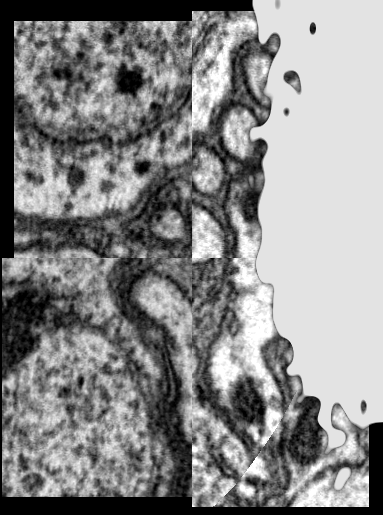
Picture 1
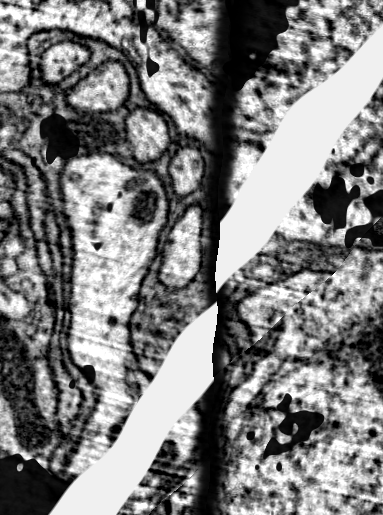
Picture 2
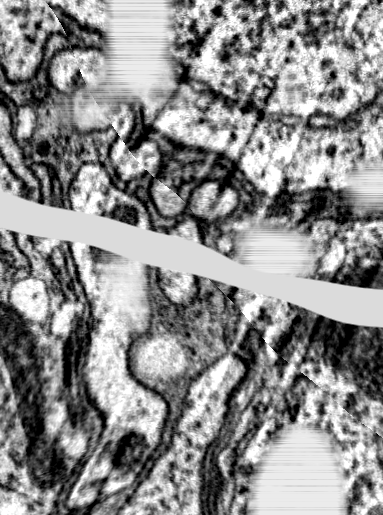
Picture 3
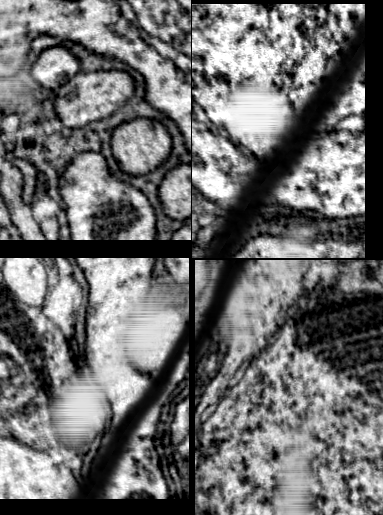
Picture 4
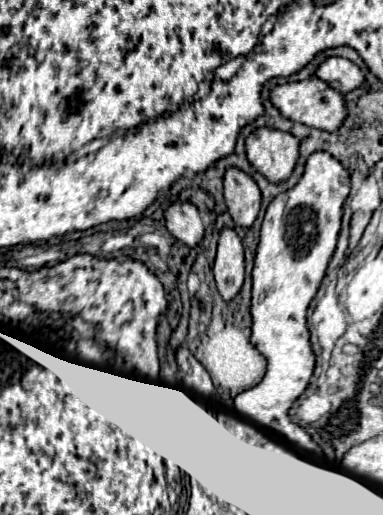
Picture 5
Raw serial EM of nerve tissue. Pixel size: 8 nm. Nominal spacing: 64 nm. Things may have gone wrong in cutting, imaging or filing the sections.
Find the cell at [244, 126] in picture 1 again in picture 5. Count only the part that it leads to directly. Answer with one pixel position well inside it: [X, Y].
[274, 153]

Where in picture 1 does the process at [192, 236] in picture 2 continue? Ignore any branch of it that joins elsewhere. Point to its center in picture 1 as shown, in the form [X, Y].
[204, 251]

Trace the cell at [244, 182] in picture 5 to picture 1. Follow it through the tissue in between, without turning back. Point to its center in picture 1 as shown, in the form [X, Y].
[204, 169]

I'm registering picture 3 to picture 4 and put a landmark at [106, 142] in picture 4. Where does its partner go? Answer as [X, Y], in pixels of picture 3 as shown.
[103, 156]

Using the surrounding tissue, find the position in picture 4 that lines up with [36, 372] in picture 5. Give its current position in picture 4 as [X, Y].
[317, 358]

